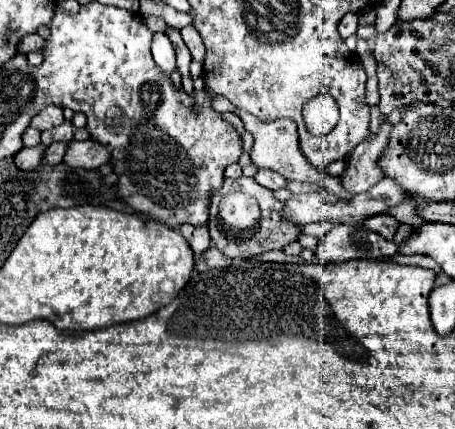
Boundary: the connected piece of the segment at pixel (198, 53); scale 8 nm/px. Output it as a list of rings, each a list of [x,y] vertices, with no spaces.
[[[185,26],[185,28],[181,28],[181,36],[183,36],[185,46],[189,48],[193,60],[195,60],[195,62],[203,62],[205,50],[203,50],[203,40],[201,40],[199,32],[197,32],[193,26]]]

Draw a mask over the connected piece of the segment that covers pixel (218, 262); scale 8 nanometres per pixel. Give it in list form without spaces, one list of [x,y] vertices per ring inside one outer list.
[[[209,246],[197,260],[195,260],[195,270],[197,272],[207,272],[213,268],[227,268],[231,266],[231,258],[227,258],[217,246]]]

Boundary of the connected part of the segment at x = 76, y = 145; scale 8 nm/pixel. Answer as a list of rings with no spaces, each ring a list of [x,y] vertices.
[[[73,140],[71,146],[67,148],[67,156],[65,156],[65,162],[69,166],[83,166],[89,170],[95,170],[95,168],[107,164],[109,160],[111,160],[111,152],[95,140],[85,140],[85,142]]]

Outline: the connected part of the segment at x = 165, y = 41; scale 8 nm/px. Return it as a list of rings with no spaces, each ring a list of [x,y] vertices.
[[[155,34],[151,50],[157,68],[165,74],[165,78],[171,78],[171,74],[175,72],[175,50],[171,46],[171,40],[165,34]]]

